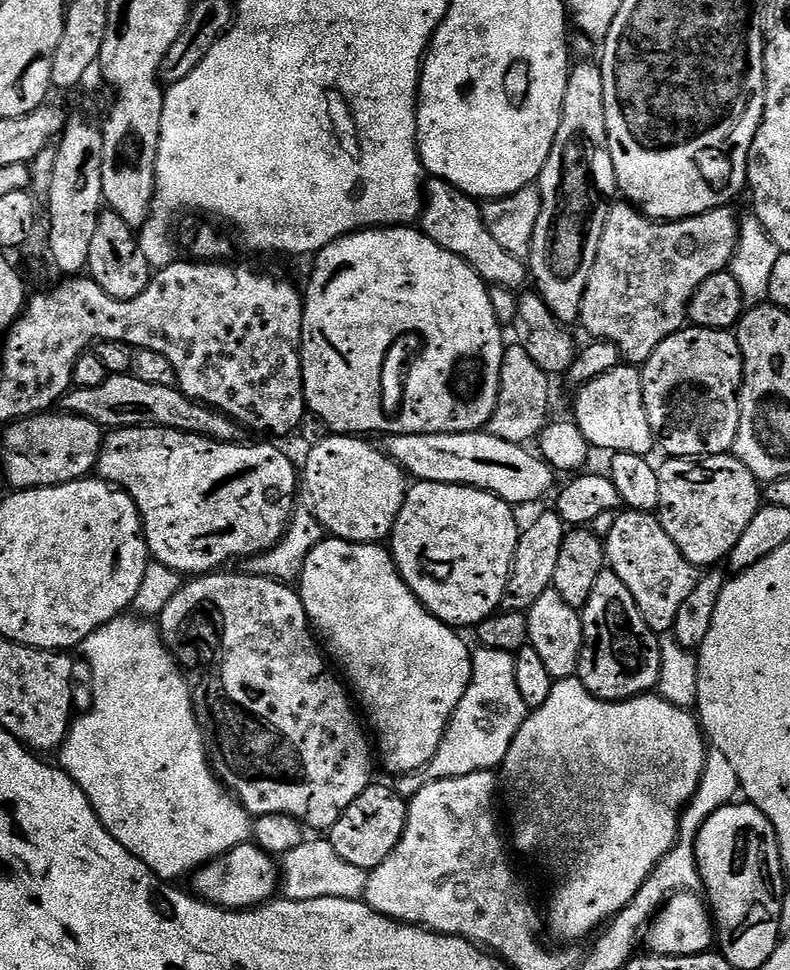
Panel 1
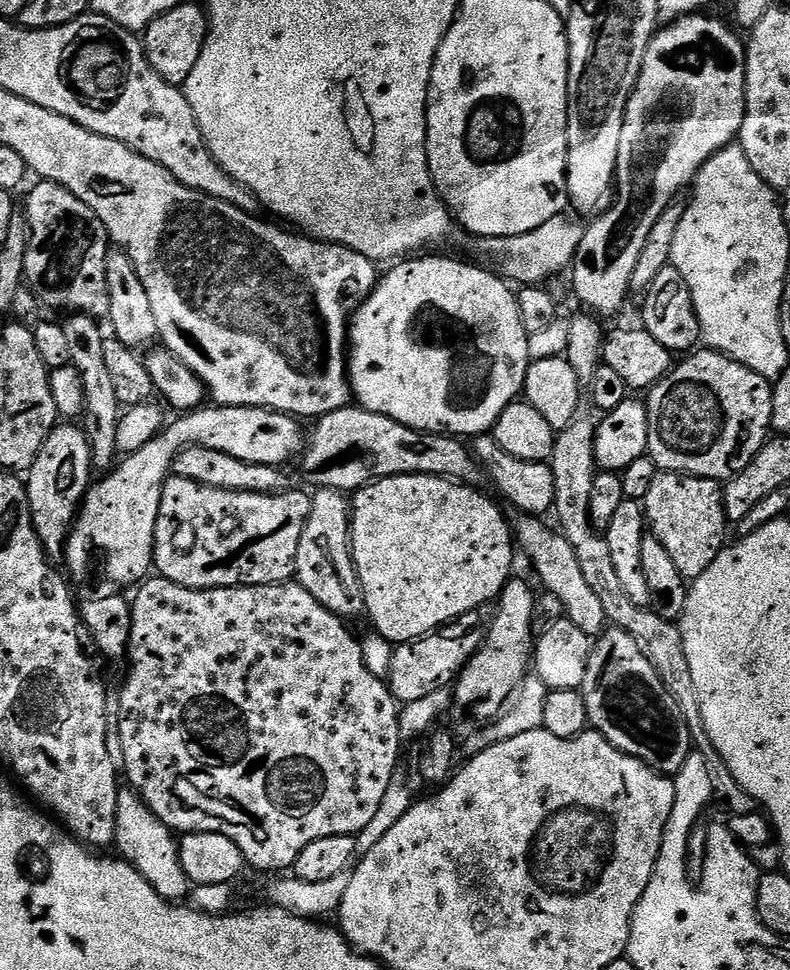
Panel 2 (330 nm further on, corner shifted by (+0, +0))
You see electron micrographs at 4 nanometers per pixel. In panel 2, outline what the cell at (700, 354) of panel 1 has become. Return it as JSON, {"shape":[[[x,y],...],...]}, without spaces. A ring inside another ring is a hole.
{"shape":[[[696,350],[691,354],[685,355],[681,359],[684,360],[681,364],[679,361],[653,388],[647,389],[646,396],[648,396],[648,400],[646,399],[646,407],[648,410],[648,421],[650,422],[647,455],[651,456],[653,462],[656,463],[657,469],[666,472],[684,472],[687,476],[701,476],[702,478],[727,482],[733,480],[742,470],[746,470],[746,466],[750,466],[750,462],[758,454],[758,450],[762,450],[762,446],[767,444],[770,439],[773,385],[766,378],[762,378],[762,374],[754,374],[754,370],[742,366],[737,360],[732,360],[721,352],[700,351]]]}

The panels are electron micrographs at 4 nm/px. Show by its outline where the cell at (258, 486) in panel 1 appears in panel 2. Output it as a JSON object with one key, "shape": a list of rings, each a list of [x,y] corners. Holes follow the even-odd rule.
{"shape":[[[175,474],[169,476],[162,490],[160,517],[154,530],[152,558],[155,571],[170,582],[174,582],[178,586],[186,586],[187,588],[241,588],[242,586],[258,586],[259,584],[283,584],[291,581],[296,566],[298,542],[302,538],[302,530],[306,526],[308,515],[310,514],[310,506],[312,505],[312,496],[309,493],[292,491],[285,490],[275,494],[270,492],[235,492],[234,490],[222,490],[214,486],[199,484],[190,478],[182,478]]]}

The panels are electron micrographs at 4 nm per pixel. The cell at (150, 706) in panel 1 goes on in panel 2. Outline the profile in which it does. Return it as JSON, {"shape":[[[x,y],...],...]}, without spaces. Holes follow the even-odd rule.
{"shape":[[[131,790],[121,791],[118,798],[118,814],[116,815],[116,838],[115,847],[120,847],[123,859],[138,869],[142,874],[142,878],[146,878],[146,882],[150,882],[150,886],[154,886],[154,890],[158,890],[158,894],[162,894],[162,898],[166,898],[170,902],[180,902],[189,895],[190,881],[186,870],[182,868],[180,861],[180,846],[177,837],[171,828],[167,828],[156,815],[152,813],[152,809],[147,808],[144,799]]]}

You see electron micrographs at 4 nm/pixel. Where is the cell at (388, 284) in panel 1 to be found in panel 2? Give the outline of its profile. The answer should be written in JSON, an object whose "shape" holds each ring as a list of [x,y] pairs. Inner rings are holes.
{"shape":[[[420,254],[415,258],[405,259],[403,262],[397,263],[388,273],[381,275],[376,282],[376,288],[368,296],[368,299],[356,309],[351,321],[350,321],[350,359],[348,362],[348,371],[350,373],[350,383],[352,385],[352,394],[355,403],[359,407],[364,408],[367,412],[377,412],[382,414],[386,418],[394,418],[398,422],[402,422],[406,426],[410,426],[414,430],[419,432],[439,432],[441,434],[447,434],[449,436],[455,436],[457,438],[475,438],[491,433],[495,429],[498,418],[502,414],[502,410],[506,410],[506,406],[510,406],[514,401],[523,393],[524,379],[528,373],[528,365],[530,363],[528,358],[528,331],[522,326],[522,318],[518,314],[518,302],[516,301],[516,292],[511,288],[495,271],[487,272],[484,268],[479,268],[476,264],[463,264],[460,260],[451,260],[448,256],[424,256],[428,254]]]}

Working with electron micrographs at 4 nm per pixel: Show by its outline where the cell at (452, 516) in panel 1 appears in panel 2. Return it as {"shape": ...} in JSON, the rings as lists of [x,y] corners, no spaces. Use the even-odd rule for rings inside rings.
{"shape":[[[391,476],[374,480],[361,488],[351,497],[352,510],[352,557],[358,570],[360,585],[364,591],[364,612],[372,619],[375,635],[386,638],[389,644],[395,646],[402,642],[412,642],[420,636],[429,636],[430,633],[451,624],[462,614],[472,612],[476,608],[483,608],[489,602],[495,601],[503,592],[512,572],[512,548],[514,552],[514,532],[504,521],[500,508],[488,496],[483,496],[480,488],[469,488],[455,480],[443,476]]]}

